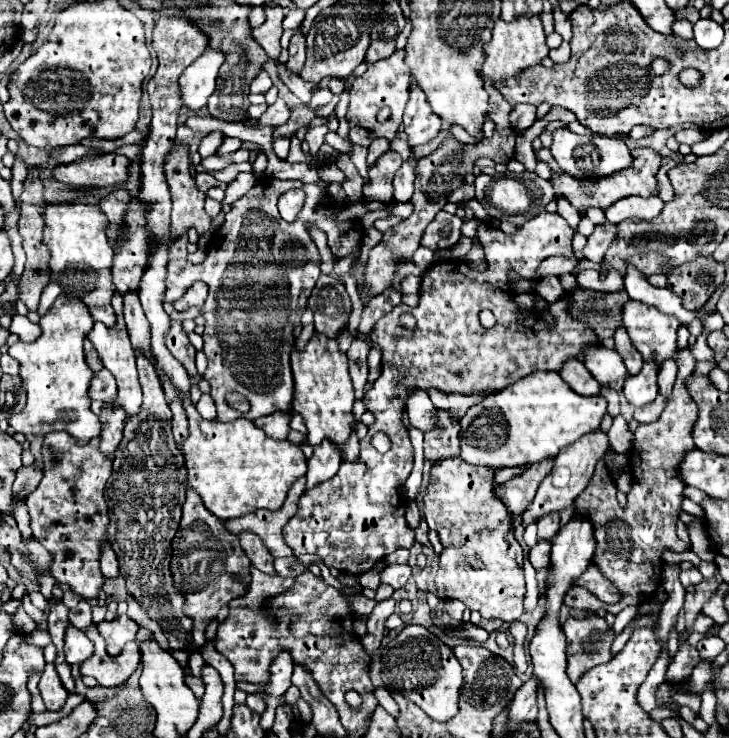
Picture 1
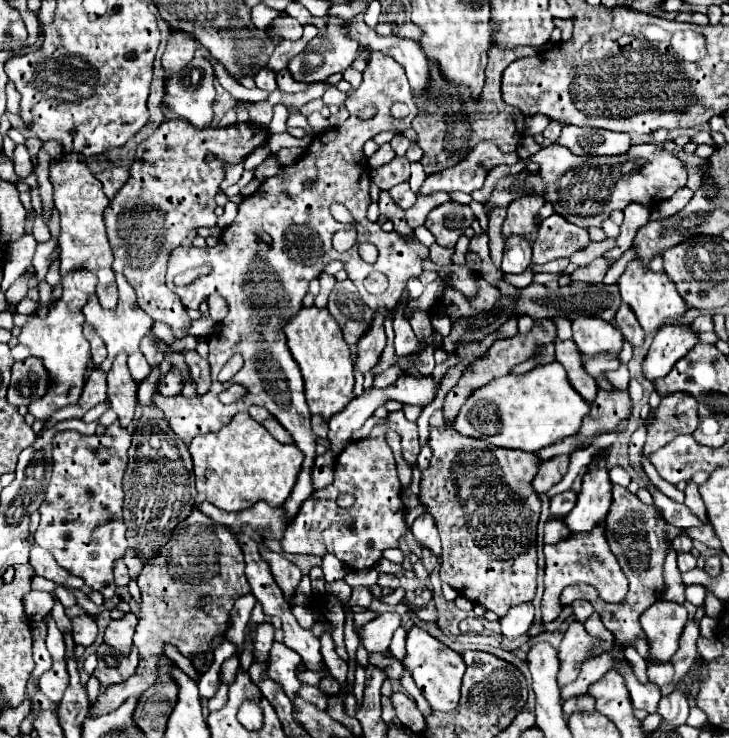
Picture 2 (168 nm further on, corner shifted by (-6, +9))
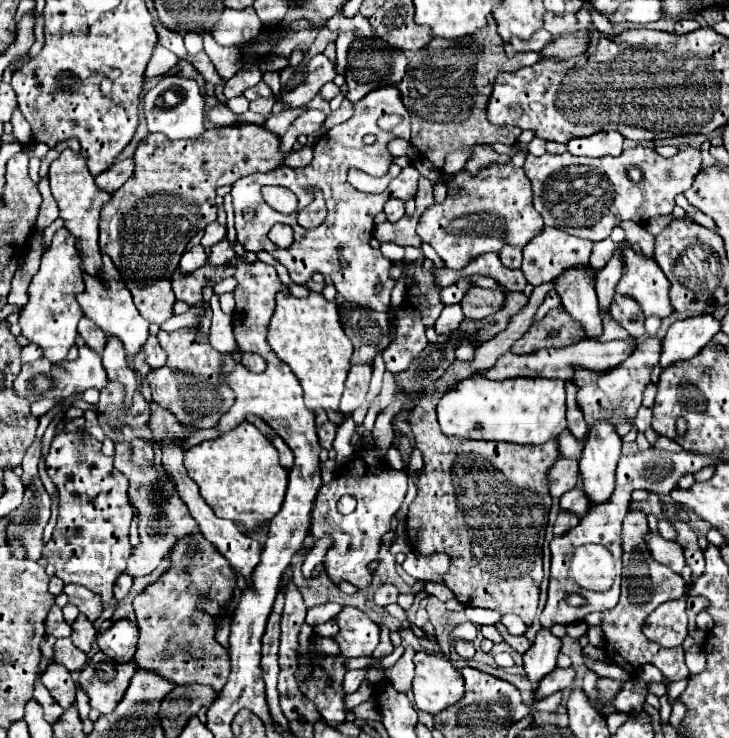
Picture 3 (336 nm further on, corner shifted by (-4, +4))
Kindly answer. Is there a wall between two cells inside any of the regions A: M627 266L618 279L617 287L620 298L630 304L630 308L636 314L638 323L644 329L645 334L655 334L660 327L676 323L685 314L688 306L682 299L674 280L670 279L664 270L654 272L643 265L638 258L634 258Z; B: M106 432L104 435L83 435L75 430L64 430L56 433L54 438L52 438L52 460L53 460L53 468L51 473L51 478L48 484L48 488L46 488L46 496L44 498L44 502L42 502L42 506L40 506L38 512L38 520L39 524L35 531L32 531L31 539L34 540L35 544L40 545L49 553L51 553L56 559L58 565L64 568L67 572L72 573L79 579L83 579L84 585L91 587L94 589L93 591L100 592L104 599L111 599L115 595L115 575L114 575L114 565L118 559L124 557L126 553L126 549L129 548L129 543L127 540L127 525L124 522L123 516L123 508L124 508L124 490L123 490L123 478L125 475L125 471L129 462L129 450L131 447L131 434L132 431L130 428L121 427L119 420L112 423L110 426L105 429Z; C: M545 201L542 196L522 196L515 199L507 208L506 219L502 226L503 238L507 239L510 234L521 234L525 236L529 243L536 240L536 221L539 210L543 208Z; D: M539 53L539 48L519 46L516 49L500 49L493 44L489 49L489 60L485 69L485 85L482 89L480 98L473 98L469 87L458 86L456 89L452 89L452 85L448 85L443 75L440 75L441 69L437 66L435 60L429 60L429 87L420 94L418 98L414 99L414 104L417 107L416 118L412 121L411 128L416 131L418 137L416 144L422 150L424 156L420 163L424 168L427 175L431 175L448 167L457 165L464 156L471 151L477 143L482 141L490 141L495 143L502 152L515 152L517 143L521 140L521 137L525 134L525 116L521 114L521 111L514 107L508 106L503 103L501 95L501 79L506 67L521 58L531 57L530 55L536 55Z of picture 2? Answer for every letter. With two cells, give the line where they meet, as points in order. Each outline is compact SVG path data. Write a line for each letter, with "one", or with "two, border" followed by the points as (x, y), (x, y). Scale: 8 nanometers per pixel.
A: one
B: one
C: one
D: one

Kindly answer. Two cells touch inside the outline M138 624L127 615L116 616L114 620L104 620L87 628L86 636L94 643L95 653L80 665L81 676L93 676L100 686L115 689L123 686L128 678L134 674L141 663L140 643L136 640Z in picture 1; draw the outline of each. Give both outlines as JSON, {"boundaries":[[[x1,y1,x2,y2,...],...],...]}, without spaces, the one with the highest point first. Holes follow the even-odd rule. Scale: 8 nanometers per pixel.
{"boundaries":[[[127,615,116,616,114,620,104,620,95,625,106,643,106,650,110,656,122,652,126,643,136,640,138,624]],[[91,627,85,631,86,636,94,643,95,653,80,665,81,676,93,676,100,686,115,689,123,686,134,674,141,663,140,643,137,640,126,643,122,652,110,656,106,643,98,628]]]}

